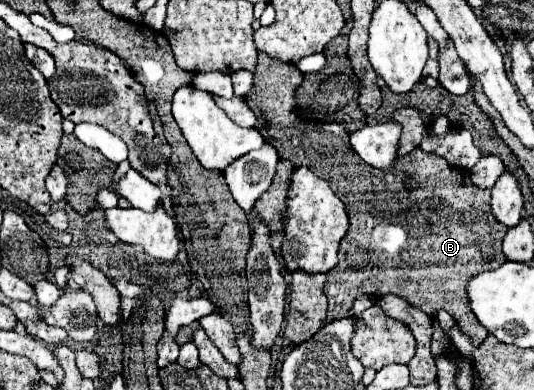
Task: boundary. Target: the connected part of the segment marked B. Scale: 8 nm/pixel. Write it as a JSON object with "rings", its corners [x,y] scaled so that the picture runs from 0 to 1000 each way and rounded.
{"rings":[[[487,133],[483,169],[476,185],[476,221],[461,241],[461,262],[472,277],[472,287],[483,297],[479,333],[487,333],[498,364],[517,374],[524,405],[536,405],[554,426],[573,426],[588,446],[607,456],[622,477],[629,503],[648,523],[648,538],[655,549],[655,585],[652,585],[652,600],[644,605],[644,621],[637,621],[637,646],[633,646],[637,682],[614,697],[614,723],[610,723],[614,800],[603,831],[618,831],[622,821],[655,810],[659,779],[674,754],[689,754],[704,764],[719,754],[738,754],[757,764],[772,790],[787,790],[805,815],[813,815],[820,795],[835,795],[839,805],[850,810],[858,836],[865,836],[865,846],[888,877],[903,877],[914,862],[914,846],[895,826],[891,805],[884,800],[873,733],[891,703],[906,692],[925,692],[951,667],[940,646],[940,615],[948,605],[948,590],[944,590],[944,574],[936,574],[921,549],[918,487],[891,477],[884,467],[880,436],[843,431],[828,400],[820,400],[816,390],[798,390],[787,374],[779,374],[768,395],[753,400],[749,410],[749,431],[772,436],[772,446],[787,456],[787,477],[779,477],[779,487],[757,487],[757,477],[738,487],[734,472],[749,472],[749,456],[742,456],[734,436],[719,441],[689,426],[659,385],[652,359],[655,338],[648,338],[640,313],[596,313],[596,308],[573,303],[558,282],[554,226],[562,221],[566,200],[569,190],[554,169],[532,164]]]}

